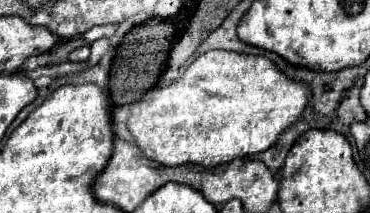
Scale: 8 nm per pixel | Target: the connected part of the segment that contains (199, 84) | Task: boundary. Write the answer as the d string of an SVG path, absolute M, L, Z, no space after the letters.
M208 50L188 66L182 78L164 88L152 88L140 102L134 102L130 106L128 130L136 138L140 150L164 166L192 162L204 168L214 168L218 164L272 148L280 134L302 118L310 100L312 92L306 82L288 78L272 60L264 56L238 54L230 50Z

